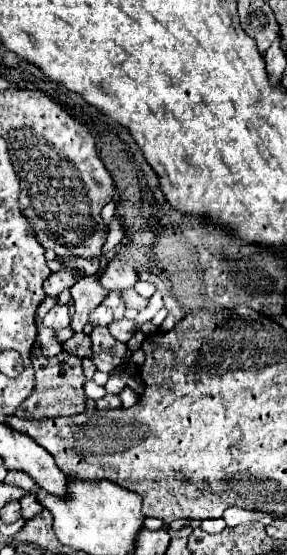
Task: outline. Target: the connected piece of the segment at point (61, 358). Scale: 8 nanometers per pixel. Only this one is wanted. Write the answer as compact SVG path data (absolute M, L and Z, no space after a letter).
M38 343L32 347L32 363L36 369L36 389L32 395L18 407L16 417L22 419L46 419L46 417L70 417L86 411L86 393L84 393L84 373L82 361L70 353L60 353L54 357L42 355Z

